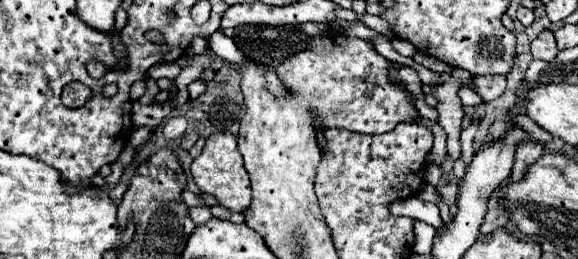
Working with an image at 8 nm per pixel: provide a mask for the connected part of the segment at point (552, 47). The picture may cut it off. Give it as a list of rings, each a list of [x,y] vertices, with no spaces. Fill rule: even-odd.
[[[545,29],[533,43],[531,43],[531,53],[535,59],[543,59],[543,61],[553,61],[559,53],[553,31]]]

